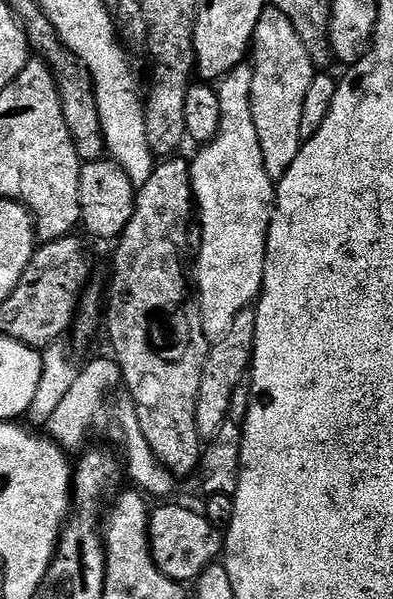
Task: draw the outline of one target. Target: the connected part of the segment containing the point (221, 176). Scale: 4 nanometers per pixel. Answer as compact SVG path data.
M250 62L238 63L223 76L218 84L221 101L221 129L212 143L198 148L199 156L190 160L191 180L197 204L197 223L203 226L203 240L197 243L197 266L193 275L197 280L201 321L208 344L220 343L233 329L233 321L242 311L248 310L258 300L263 290L267 234L271 228L271 212L275 202L276 184L265 169L265 157L261 157L261 141L257 137L257 125L253 125L251 94L253 93L253 69Z

